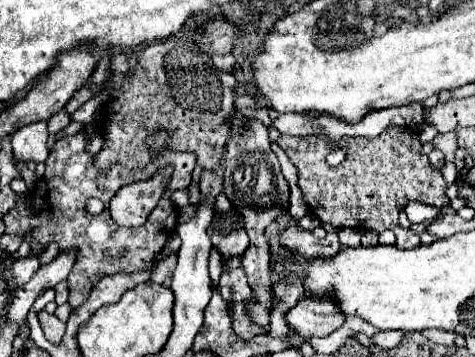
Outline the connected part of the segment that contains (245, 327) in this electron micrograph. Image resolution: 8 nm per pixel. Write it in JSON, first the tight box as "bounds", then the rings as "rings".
{"bounds":[231,303,265,341],"rings":[[[231,303],[231,325],[233,331],[243,339],[243,341],[251,341],[251,337],[255,335],[263,335],[265,329],[257,323],[251,321],[249,313],[247,313],[247,303]]]}

